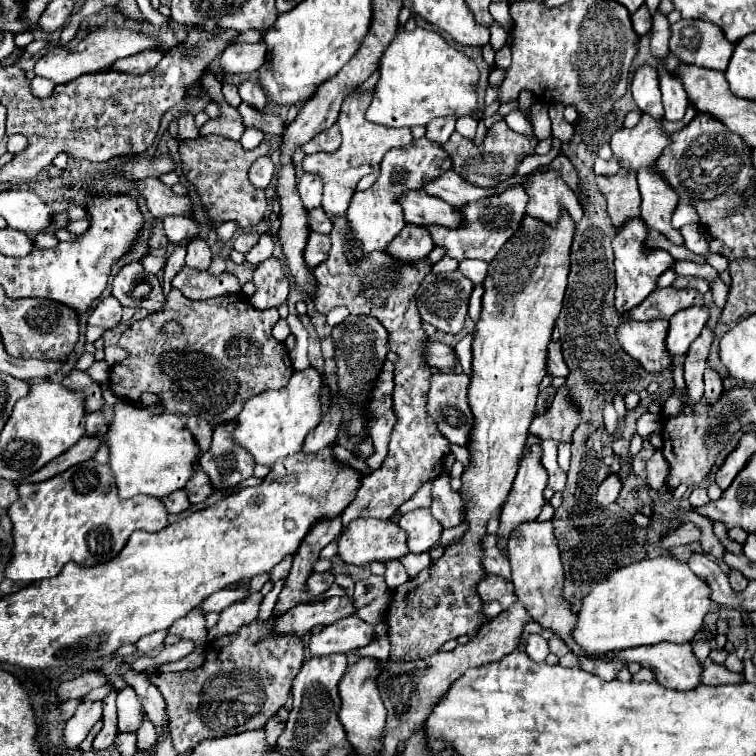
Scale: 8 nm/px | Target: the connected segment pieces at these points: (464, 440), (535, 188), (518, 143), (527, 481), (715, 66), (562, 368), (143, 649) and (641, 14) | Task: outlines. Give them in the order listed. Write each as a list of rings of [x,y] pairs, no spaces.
[[[433,374],[427,410],[441,434],[457,446],[469,446],[473,414],[467,402],[469,378],[465,374]]]
[[[547,166],[535,168],[523,188],[529,196],[529,216],[539,218],[547,224],[555,224],[561,214],[561,208],[565,208],[575,222],[583,218],[583,210],[577,202],[577,196],[569,190],[569,186],[555,170],[549,170]]]
[[[503,120],[489,128],[489,134],[481,146],[475,146],[471,140],[463,138],[459,132],[453,132],[449,142],[443,144],[449,158],[453,160],[453,170],[457,174],[461,174],[467,182],[473,182],[475,186],[483,186],[483,188],[485,186],[497,186],[499,182],[507,180],[517,170],[519,158],[533,154],[535,146],[537,146],[535,138],[527,138],[523,134],[513,132]]]
[[[533,446],[531,452],[523,458],[513,488],[501,508],[497,530],[497,544],[501,550],[507,548],[507,538],[511,536],[511,532],[523,522],[535,520],[545,504],[543,490],[547,488],[547,472],[541,466],[539,456],[541,448]]]
[[[681,20],[671,24],[669,44],[671,52],[683,64],[695,64],[721,72],[731,60],[731,50],[735,50],[735,44],[723,38],[723,30],[719,30],[719,26],[711,26],[711,22],[699,20]]]
[[[551,342],[549,344],[549,352],[547,352],[547,372],[551,376],[563,376],[563,378],[567,378],[567,374],[569,374],[567,364],[563,362],[563,352],[561,352],[559,342]]]
[[[165,630],[165,632],[155,632],[155,634],[149,634],[149,636],[143,636],[143,638],[137,642],[137,650],[139,650],[141,654],[147,654],[147,652],[155,650],[157,646],[163,644],[163,640],[167,638],[167,634],[169,634],[169,630]]]
[[[643,4],[635,14],[631,14],[631,20],[633,20],[633,28],[639,36],[647,34],[651,30],[651,14],[649,14],[647,4]]]

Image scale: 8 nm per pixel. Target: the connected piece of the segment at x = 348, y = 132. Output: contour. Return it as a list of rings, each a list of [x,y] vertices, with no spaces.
[[[353,90],[349,94],[349,98],[343,102],[339,118],[337,118],[337,124],[343,134],[343,142],[341,142],[339,150],[331,152],[331,154],[325,154],[325,152],[309,154],[301,162],[303,172],[315,174],[317,178],[321,178],[321,182],[323,182],[323,210],[331,216],[341,216],[347,212],[347,206],[353,198],[357,182],[363,176],[379,170],[379,164],[381,164],[385,152],[389,152],[391,148],[403,148],[413,142],[411,130],[403,130],[403,128],[391,130],[387,126],[379,126],[375,122],[369,122],[365,118],[369,104],[371,104],[371,90],[369,92]]]

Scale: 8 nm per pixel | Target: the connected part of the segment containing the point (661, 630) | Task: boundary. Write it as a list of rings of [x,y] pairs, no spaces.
[[[657,556],[625,566],[605,582],[595,584],[589,596],[583,598],[573,638],[589,654],[617,652],[659,642],[691,642],[701,630],[709,608],[709,584],[701,580],[687,562],[671,556]]]

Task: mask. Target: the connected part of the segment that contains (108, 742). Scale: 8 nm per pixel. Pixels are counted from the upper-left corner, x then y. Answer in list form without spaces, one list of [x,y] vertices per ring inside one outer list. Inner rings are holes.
[[[111,690],[103,699],[103,727],[97,739],[94,739],[93,748],[95,750],[103,750],[115,743],[115,739],[119,733],[117,726],[117,708],[116,708],[117,692]]]

